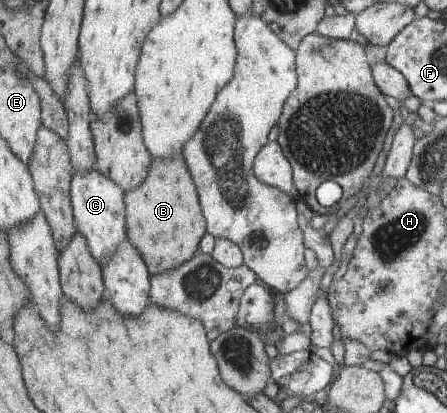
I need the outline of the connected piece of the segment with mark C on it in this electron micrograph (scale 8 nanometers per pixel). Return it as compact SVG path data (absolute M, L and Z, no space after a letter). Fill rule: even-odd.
M94 168L91 172L74 175L71 202L77 231L87 238L95 260L102 268L106 267L129 239L126 192L114 180Z

